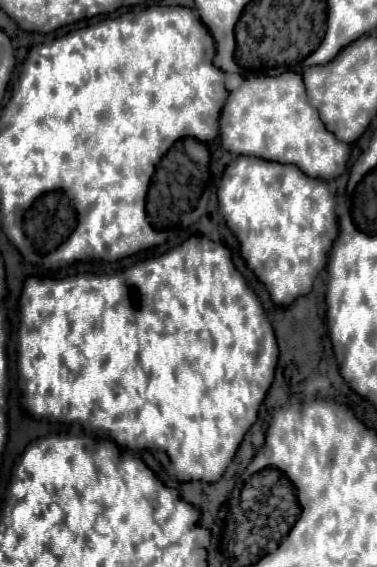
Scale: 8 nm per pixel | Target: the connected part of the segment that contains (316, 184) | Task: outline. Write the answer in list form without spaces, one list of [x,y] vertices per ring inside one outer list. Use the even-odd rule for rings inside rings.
[[[238,156],[232,164],[226,166],[216,194],[226,226],[238,238],[242,260],[254,272],[254,276],[258,276],[258,280],[266,286],[272,302],[286,308],[298,296],[308,294],[316,274],[326,264],[328,250],[332,248],[334,238],[338,236],[338,222],[334,216],[336,202],[326,182],[310,178],[290,164],[284,166],[252,156]]]

